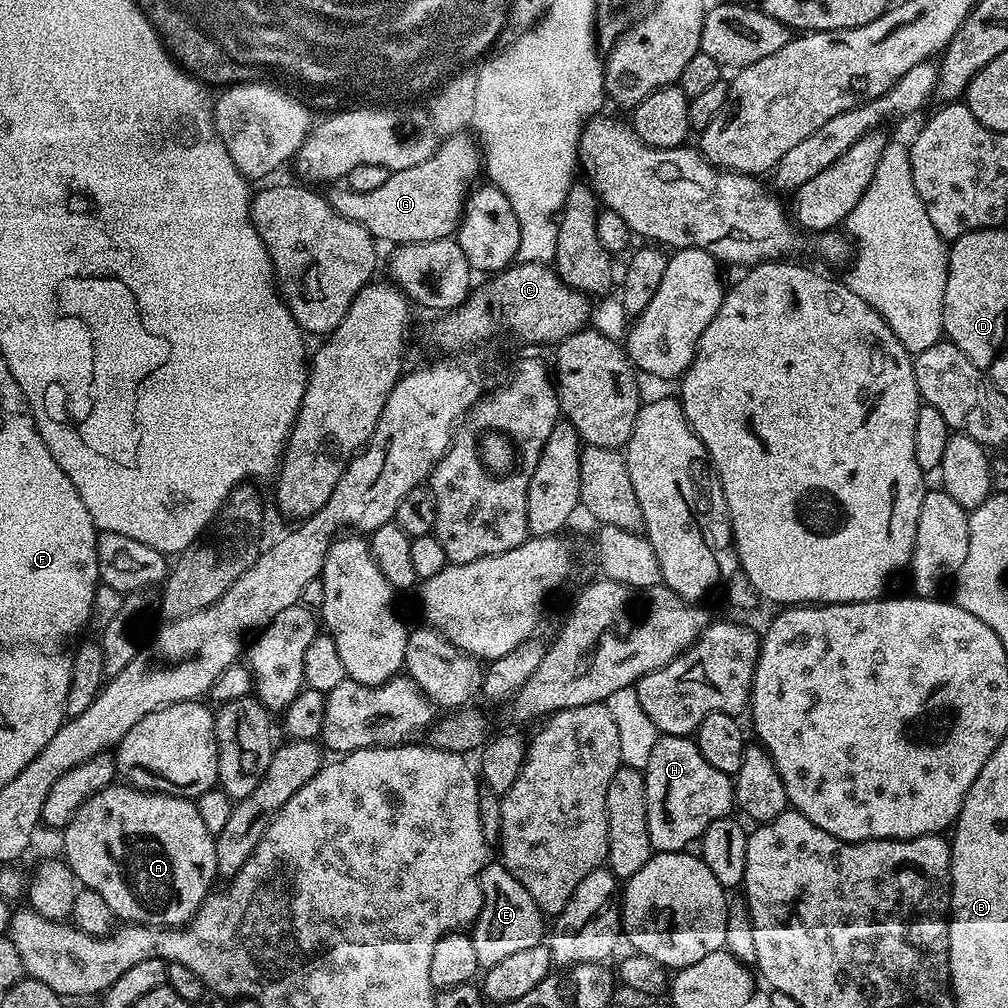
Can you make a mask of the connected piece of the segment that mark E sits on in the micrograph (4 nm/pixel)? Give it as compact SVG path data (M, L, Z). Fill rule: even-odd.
M501 861L485 863L479 874L479 886L483 906L470 932L477 957L500 956L505 960L511 954L537 949L546 934L546 918L534 898Z

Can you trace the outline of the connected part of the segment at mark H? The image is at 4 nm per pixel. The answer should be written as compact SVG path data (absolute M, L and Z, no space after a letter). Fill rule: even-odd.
M657 735L654 742L654 750L650 750L650 762L646 762L646 766L642 769L644 781L646 782L646 826L650 830L650 842L656 852L683 852L689 847L691 840L699 841L704 831L716 819L727 817L734 808L734 797L732 794L733 777L722 774L722 770L714 770L714 766L710 766L710 762L706 762L706 758L702 758L702 750L698 750L695 739L686 736L666 736Z

